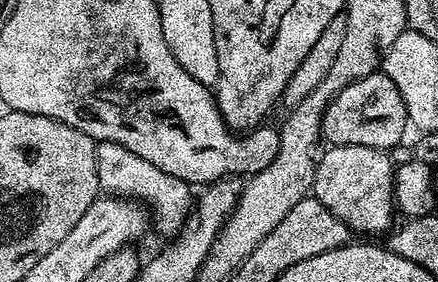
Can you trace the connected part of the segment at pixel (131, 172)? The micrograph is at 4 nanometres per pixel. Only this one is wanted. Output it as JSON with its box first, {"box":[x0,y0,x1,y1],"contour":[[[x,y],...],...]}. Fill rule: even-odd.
{"box":[96,142,192,235],"contour":[[[100,142],[97,147],[96,172],[99,191],[145,204],[152,219],[152,230],[158,234],[177,235],[185,226],[186,218],[192,209],[191,183],[160,172],[156,164],[148,164],[148,160],[136,156],[136,152],[128,152],[128,148],[120,148],[120,144]]]}

